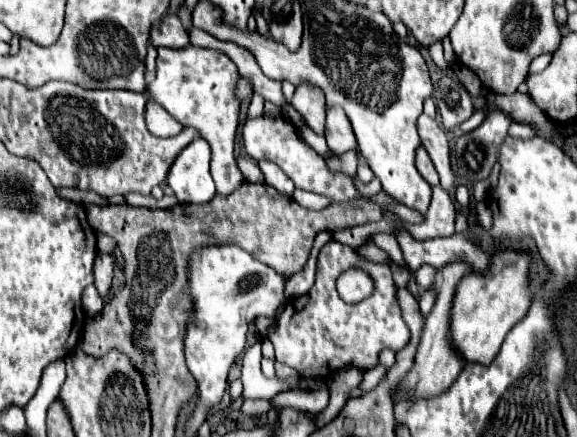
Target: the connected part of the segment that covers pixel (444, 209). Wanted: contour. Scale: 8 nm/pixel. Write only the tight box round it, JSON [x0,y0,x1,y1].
[402,186,458,239]

